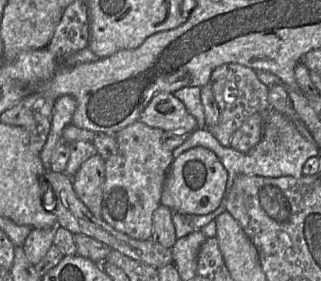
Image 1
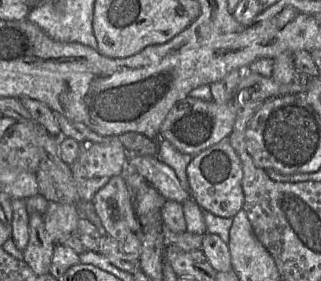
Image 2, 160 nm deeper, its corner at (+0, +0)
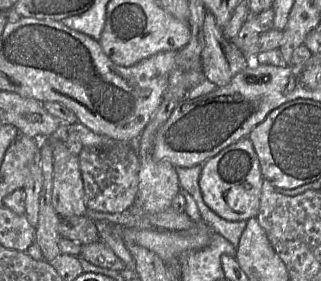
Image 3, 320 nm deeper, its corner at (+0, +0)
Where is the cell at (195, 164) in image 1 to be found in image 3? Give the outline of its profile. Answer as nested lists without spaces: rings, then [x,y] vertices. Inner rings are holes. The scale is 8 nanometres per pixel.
[[[245,137],[227,146],[203,164],[199,186],[205,203],[217,215],[232,221],[247,221],[258,215],[263,180],[252,141]]]

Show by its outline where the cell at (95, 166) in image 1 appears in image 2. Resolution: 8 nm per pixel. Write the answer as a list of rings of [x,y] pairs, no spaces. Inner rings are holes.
[[[124,174],[112,177],[94,196],[92,202],[82,202],[78,205],[81,218],[92,222],[101,234],[111,236],[121,246],[122,250],[131,255],[141,254],[144,234],[141,224],[135,214]]]

